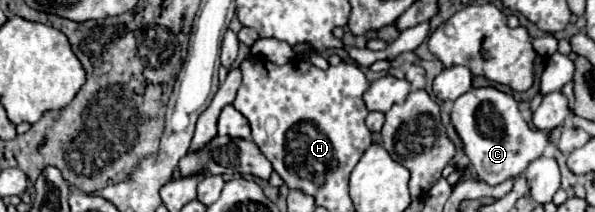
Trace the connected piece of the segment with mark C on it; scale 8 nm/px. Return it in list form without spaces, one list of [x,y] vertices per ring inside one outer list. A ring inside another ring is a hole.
[[[480,87],[464,93],[454,101],[452,123],[464,143],[464,151],[480,177],[488,185],[498,185],[510,177],[522,175],[530,161],[540,157],[550,143],[550,133],[532,131],[518,111],[518,103],[512,95],[506,95],[494,87]]]

